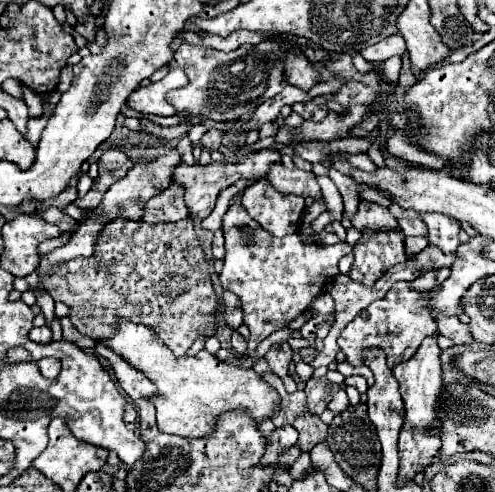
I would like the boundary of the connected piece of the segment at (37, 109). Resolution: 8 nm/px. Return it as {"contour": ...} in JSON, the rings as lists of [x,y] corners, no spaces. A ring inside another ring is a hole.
{"contour":[[[22,84],[22,94],[24,94],[22,98],[24,98],[24,102],[26,102],[28,110],[30,110],[30,116],[32,118],[40,116],[42,114],[42,98],[34,90],[30,90],[26,84]]]}

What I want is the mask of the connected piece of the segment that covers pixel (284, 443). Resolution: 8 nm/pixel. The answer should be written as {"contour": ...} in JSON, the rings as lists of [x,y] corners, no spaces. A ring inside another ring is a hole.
{"contour":[[[284,424],[280,428],[274,428],[274,432],[270,434],[270,442],[266,444],[266,452],[264,452],[264,460],[262,464],[264,466],[270,466],[270,464],[276,464],[278,462],[278,454],[288,448],[288,446],[294,446],[298,440],[298,432],[294,426],[290,424]]]}

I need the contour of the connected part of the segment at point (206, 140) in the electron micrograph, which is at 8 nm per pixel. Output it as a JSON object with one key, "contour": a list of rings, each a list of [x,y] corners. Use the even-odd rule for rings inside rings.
{"contour":[[[210,128],[204,136],[202,136],[202,144],[204,144],[204,148],[208,148],[208,150],[214,150],[214,148],[218,148],[220,144],[222,144],[222,138],[226,136],[228,132],[226,130],[218,130],[218,128]]]}

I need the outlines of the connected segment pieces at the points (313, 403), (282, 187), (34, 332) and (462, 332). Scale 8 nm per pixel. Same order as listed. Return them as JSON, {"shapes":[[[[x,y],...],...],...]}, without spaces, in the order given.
{"shapes":[[[[326,376],[322,378],[310,378],[306,382],[306,396],[308,396],[308,404],[306,404],[306,412],[308,414],[322,414],[332,398],[332,392],[338,392],[340,386],[330,382]]],[[[276,162],[266,172],[264,180],[268,180],[278,192],[286,192],[286,194],[290,192],[290,194],[298,194],[302,198],[322,200],[322,192],[314,178],[314,172],[304,172],[296,166],[288,168],[282,162]]],[[[40,326],[40,328],[32,328],[28,338],[32,342],[38,342],[38,344],[48,344],[52,340],[52,330],[48,326]]],[[[440,312],[436,316],[436,324],[438,324],[438,332],[442,336],[448,336],[454,344],[470,344],[472,342],[468,324],[462,324],[456,316],[446,316]]]]}

